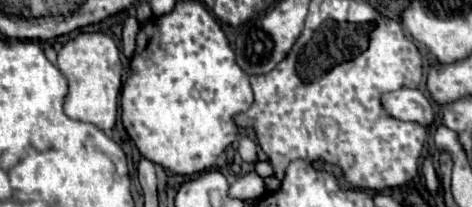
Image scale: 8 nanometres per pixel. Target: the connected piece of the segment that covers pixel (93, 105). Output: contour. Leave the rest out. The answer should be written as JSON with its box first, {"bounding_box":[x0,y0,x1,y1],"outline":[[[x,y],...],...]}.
{"bounding_box":[58,33,122,131],"outline":[[[80,33],[58,51],[58,69],[68,79],[64,113],[76,121],[88,121],[110,131],[118,119],[118,97],[122,87],[122,61],[116,43],[104,33]]]}

